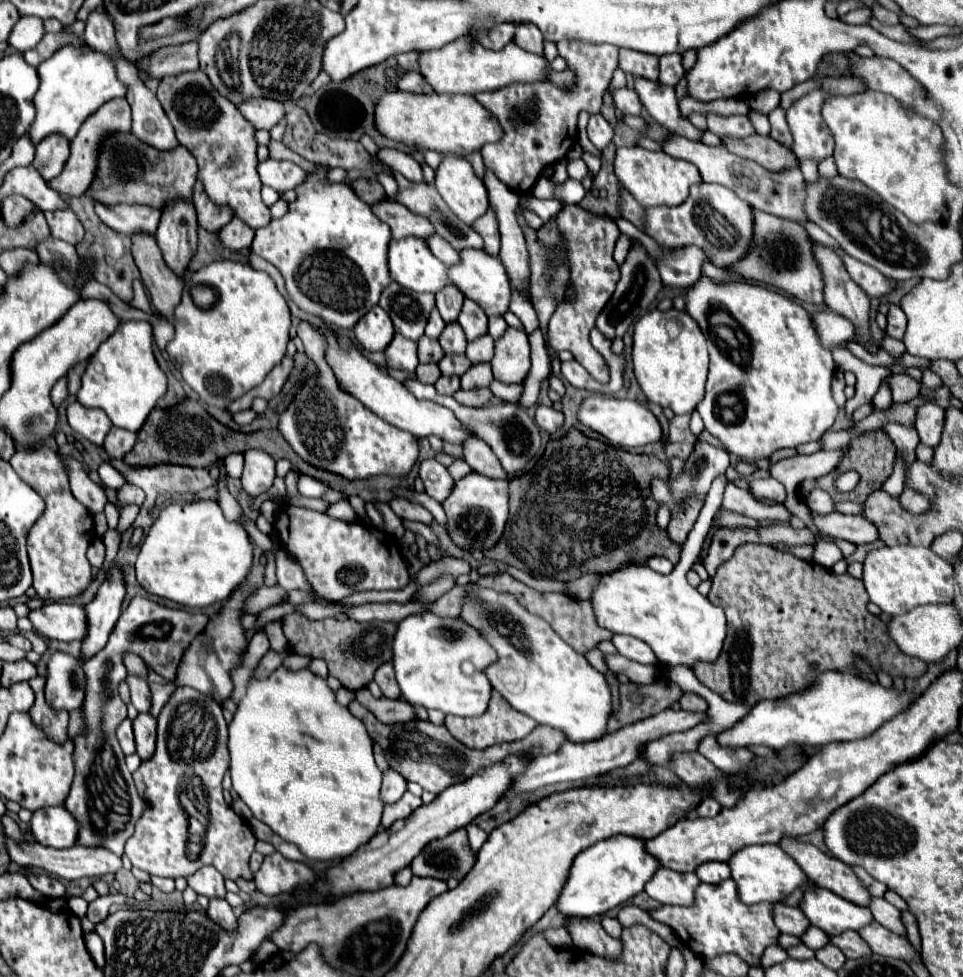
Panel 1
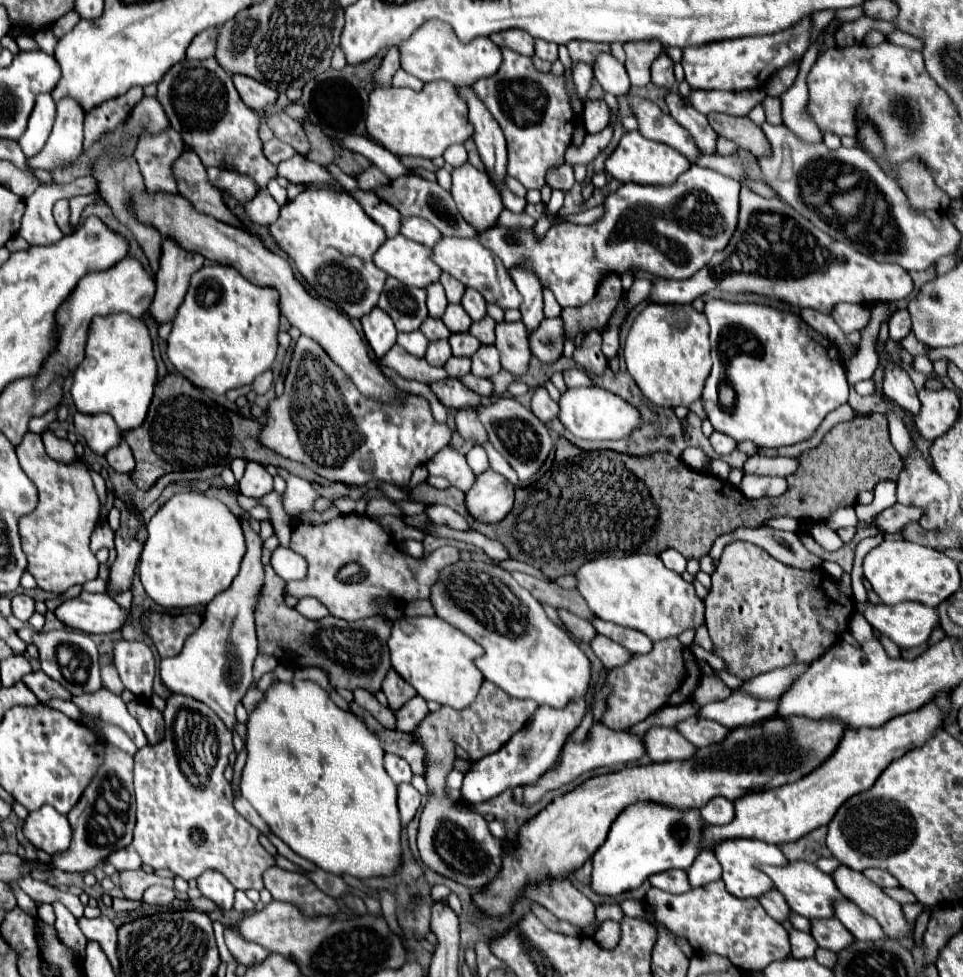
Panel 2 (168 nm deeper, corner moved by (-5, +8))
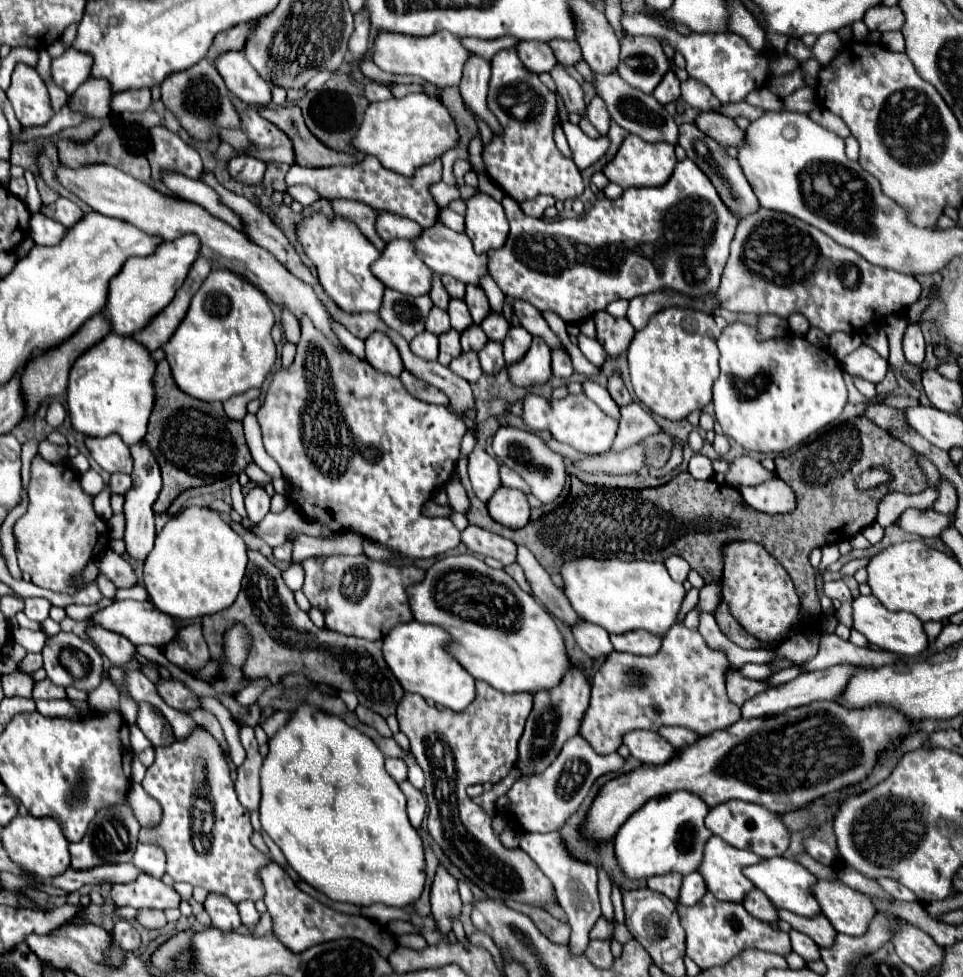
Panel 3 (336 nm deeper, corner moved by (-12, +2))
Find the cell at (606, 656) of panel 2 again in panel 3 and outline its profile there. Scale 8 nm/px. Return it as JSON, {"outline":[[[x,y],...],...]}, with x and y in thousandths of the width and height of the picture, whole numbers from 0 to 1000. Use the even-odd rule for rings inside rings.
{"outline":[[[606,636],[602,640],[596,640],[594,648],[596,648],[596,654],[602,660],[602,664],[615,675],[631,672],[633,668],[638,668],[631,646],[623,644],[621,640],[615,640],[615,638]]]}

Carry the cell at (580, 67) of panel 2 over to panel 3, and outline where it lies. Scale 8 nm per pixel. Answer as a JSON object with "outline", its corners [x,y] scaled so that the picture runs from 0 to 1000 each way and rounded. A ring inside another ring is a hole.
{"outline":[[[573,42],[569,44],[577,56],[577,60],[588,67],[588,69],[598,69],[598,64],[604,62],[604,54],[602,54],[602,46],[598,46],[598,42]]]}

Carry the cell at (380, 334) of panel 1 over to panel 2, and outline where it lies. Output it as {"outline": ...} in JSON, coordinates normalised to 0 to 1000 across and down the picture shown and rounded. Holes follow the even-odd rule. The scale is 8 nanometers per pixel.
{"outline":[[[389,314],[383,322],[375,324],[375,333],[389,365],[396,367],[410,353],[412,347],[412,337],[408,335],[408,329],[400,322],[400,318]]]}

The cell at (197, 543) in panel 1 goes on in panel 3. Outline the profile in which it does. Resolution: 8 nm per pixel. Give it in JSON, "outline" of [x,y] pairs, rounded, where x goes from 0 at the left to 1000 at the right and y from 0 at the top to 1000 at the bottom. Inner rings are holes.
{"outline":[[[195,519],[179,529],[162,548],[162,558],[150,574],[150,599],[158,617],[185,634],[226,627],[241,619],[255,584],[255,556],[220,521]]]}

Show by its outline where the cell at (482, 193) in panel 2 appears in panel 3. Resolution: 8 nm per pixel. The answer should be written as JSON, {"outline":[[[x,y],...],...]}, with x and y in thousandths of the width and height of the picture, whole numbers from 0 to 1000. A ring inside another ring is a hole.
{"outline":[[[494,195],[484,204],[484,212],[484,241],[490,245],[494,259],[521,253],[528,243],[528,224],[521,210],[513,202]]]}

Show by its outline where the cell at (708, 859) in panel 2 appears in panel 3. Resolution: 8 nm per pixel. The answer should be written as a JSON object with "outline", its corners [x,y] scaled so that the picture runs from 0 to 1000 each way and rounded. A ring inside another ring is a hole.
{"outline":[[[721,892],[710,898],[704,924],[706,926],[721,926],[723,922],[727,922],[727,918],[731,918],[733,912],[735,912],[735,908],[731,906],[731,898],[727,898],[727,894]]]}

